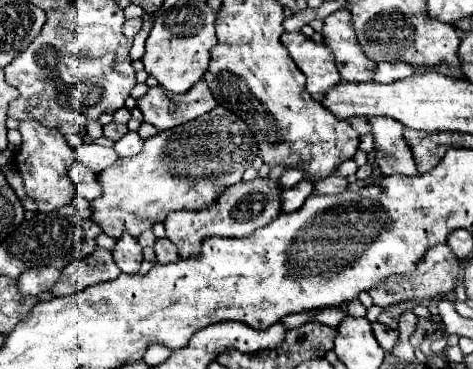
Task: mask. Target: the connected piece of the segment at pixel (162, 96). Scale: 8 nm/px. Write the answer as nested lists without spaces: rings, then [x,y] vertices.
[[[199,80],[199,84],[185,94],[171,94],[163,86],[149,88],[149,92],[137,100],[137,106],[143,112],[143,122],[163,132],[211,112],[217,102],[205,80]]]

